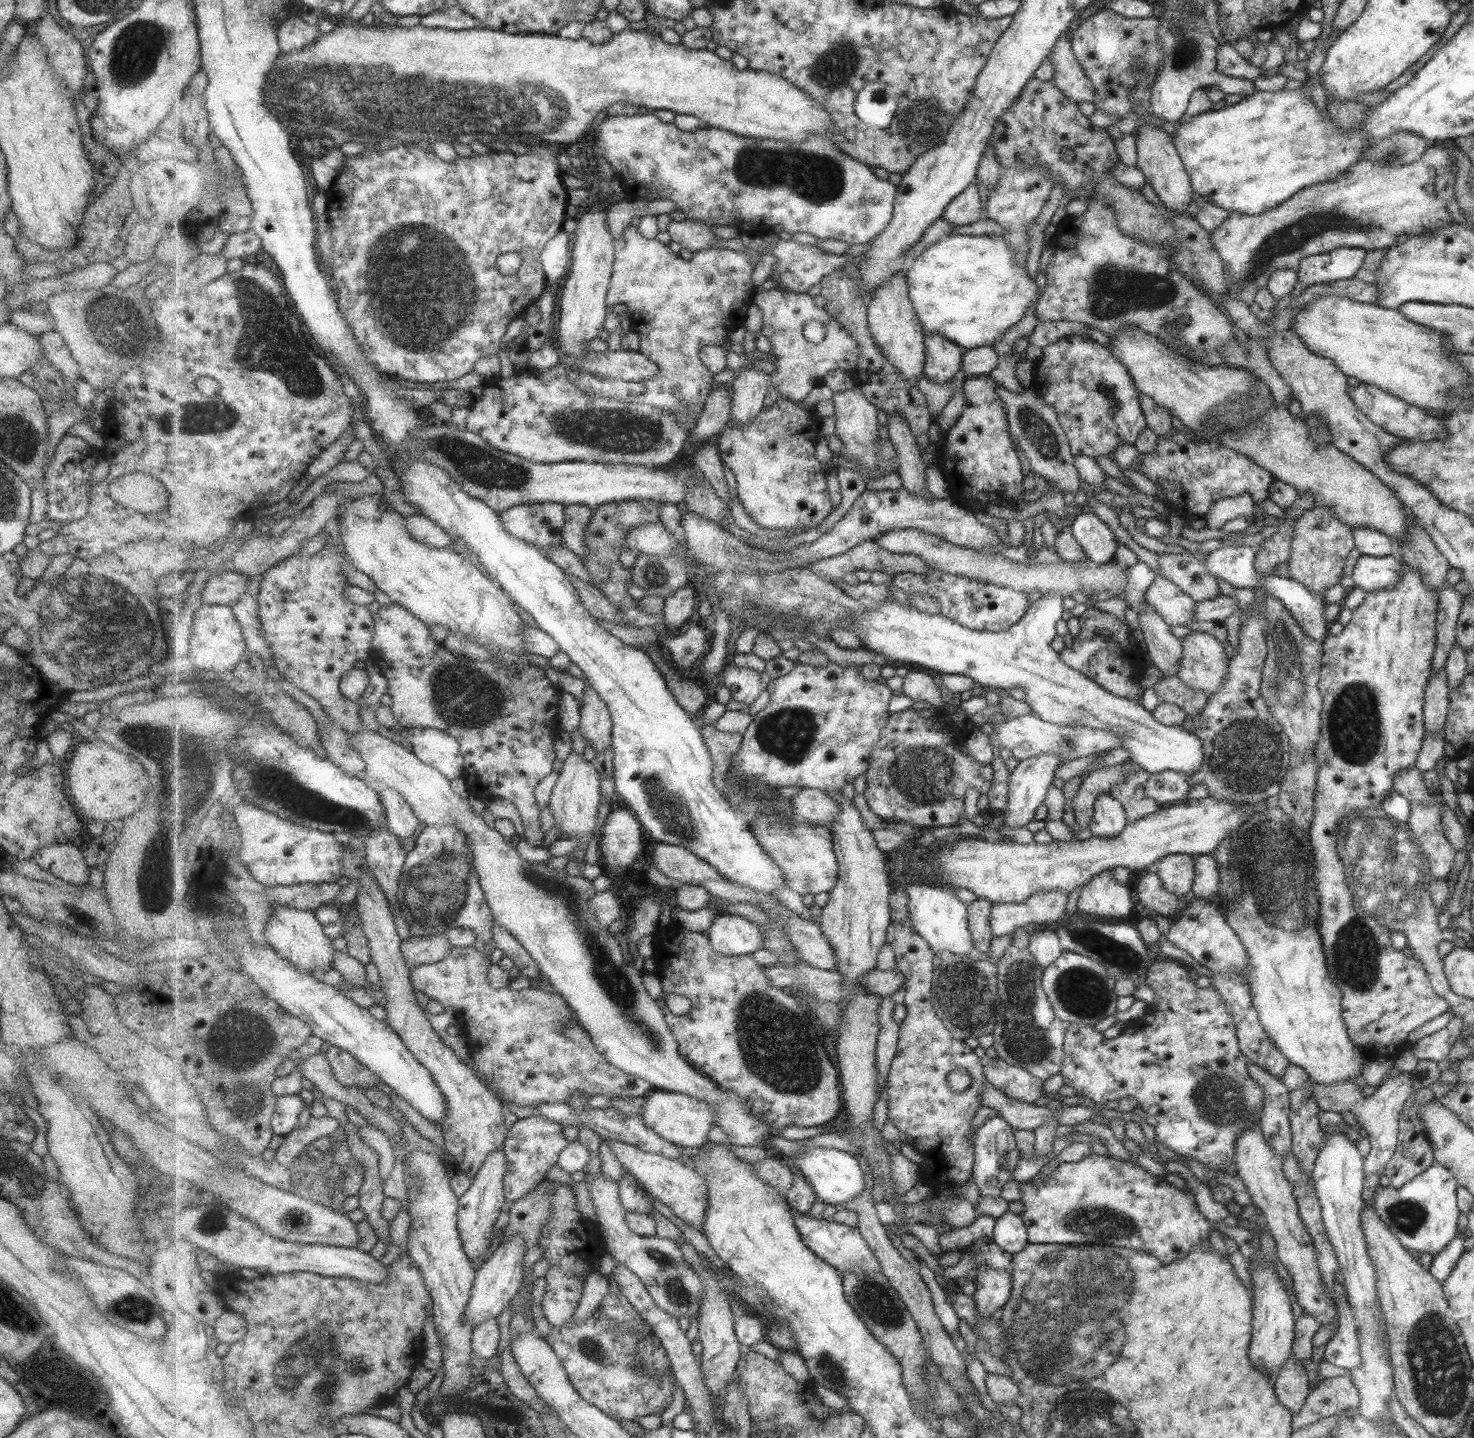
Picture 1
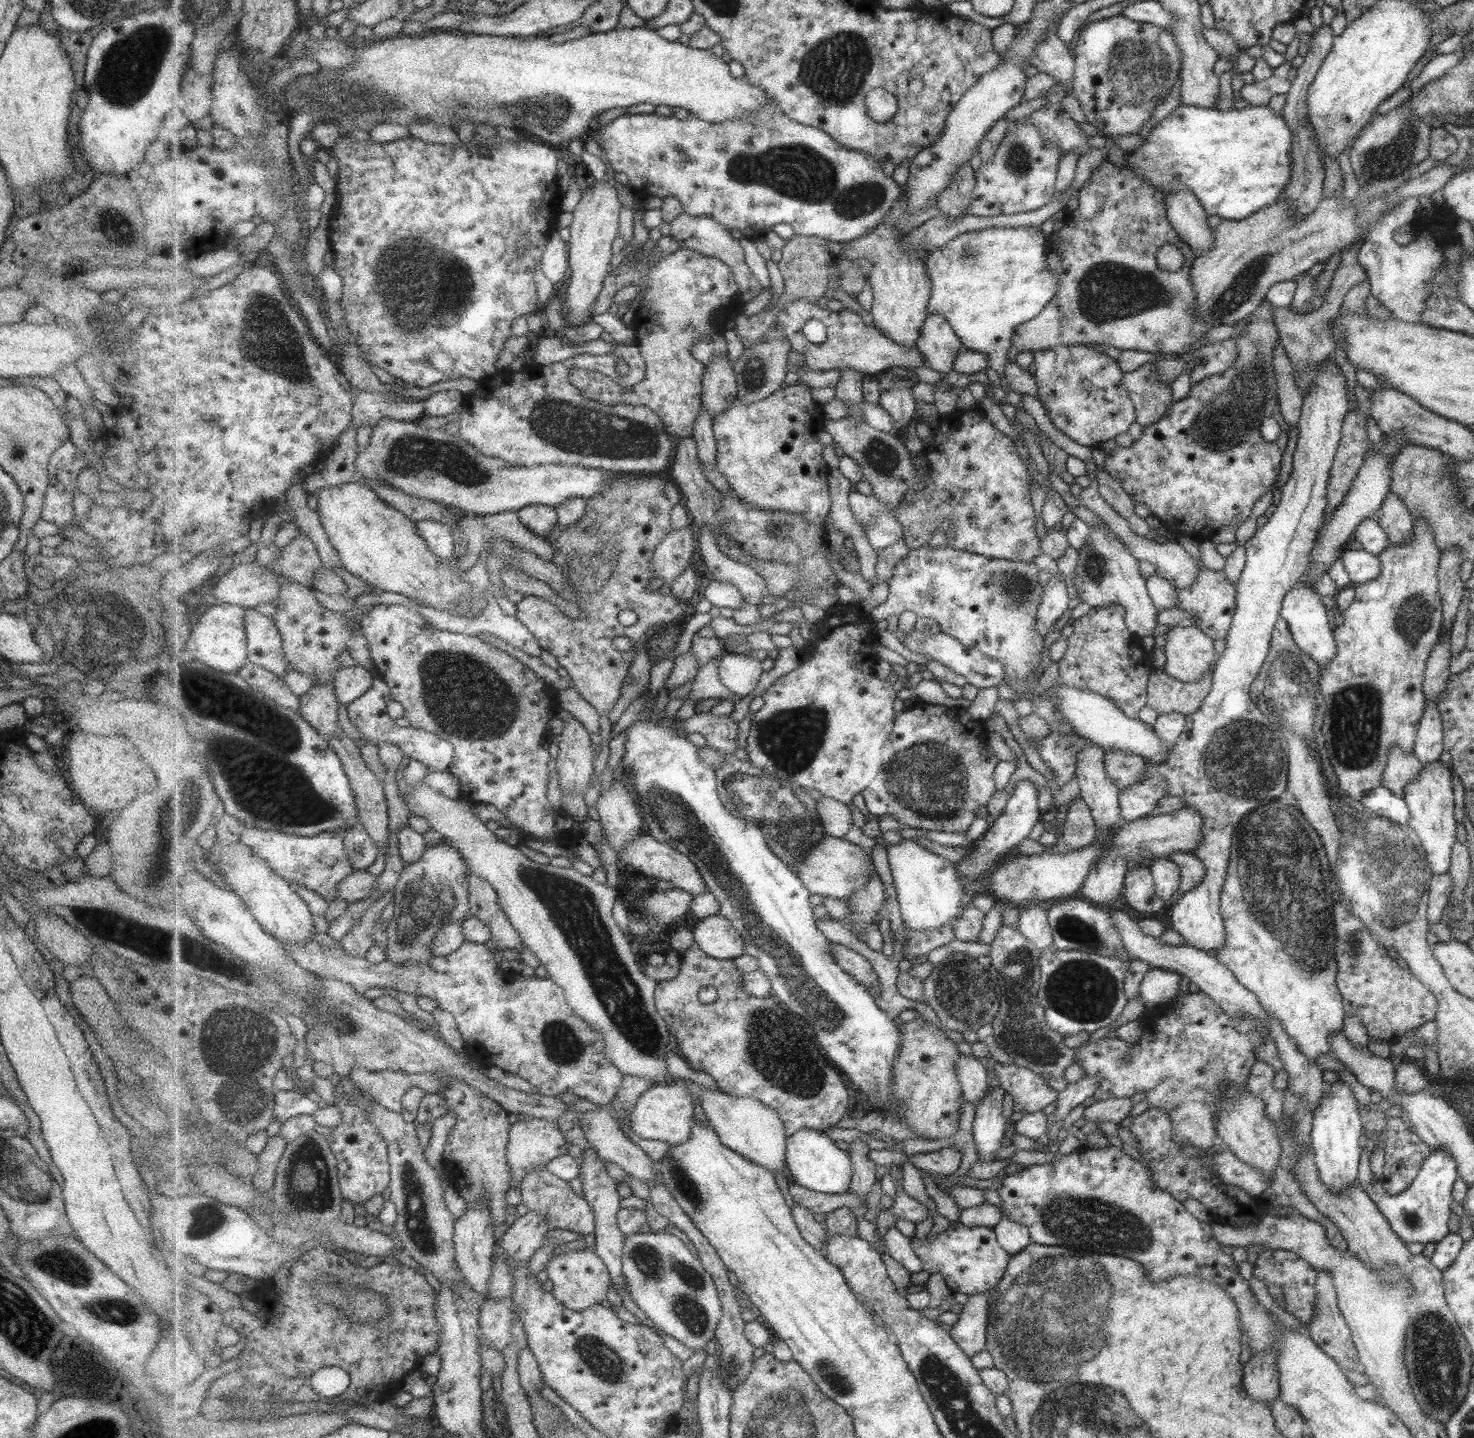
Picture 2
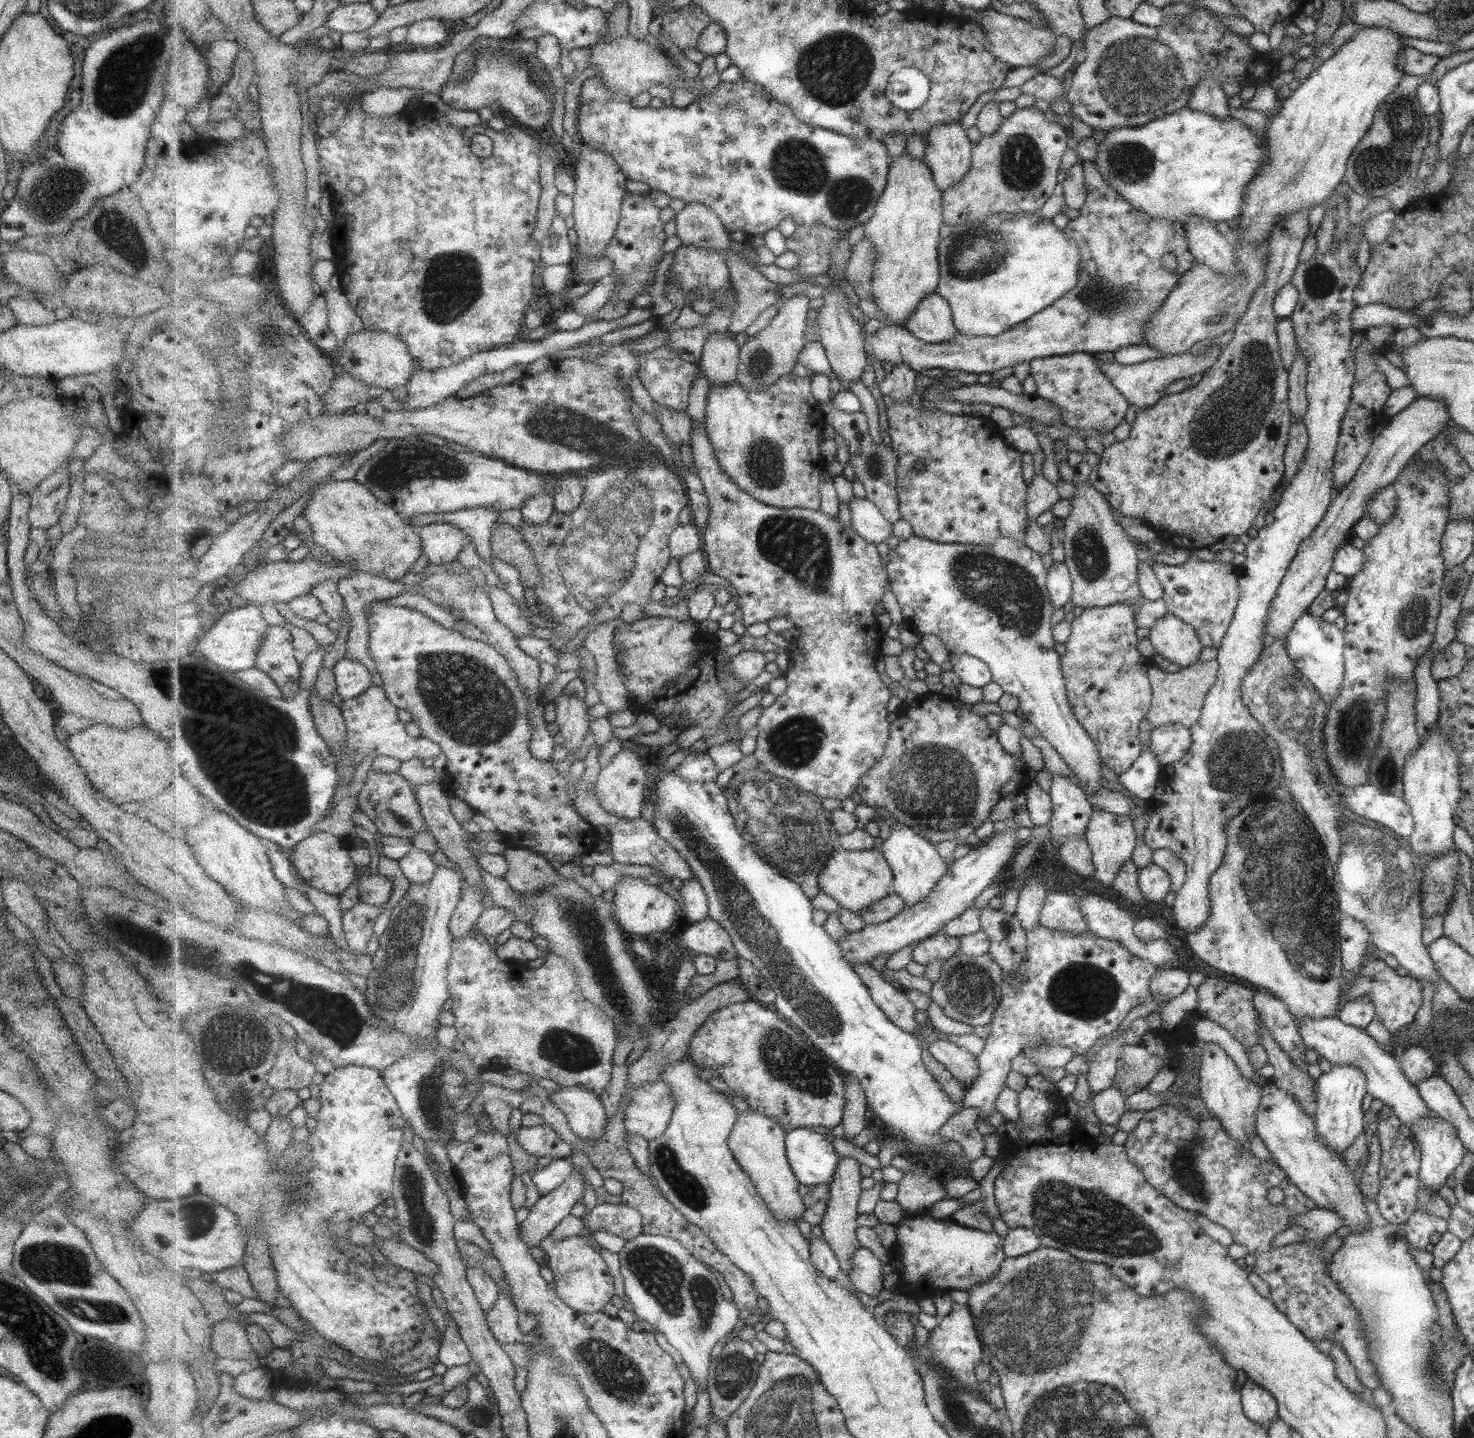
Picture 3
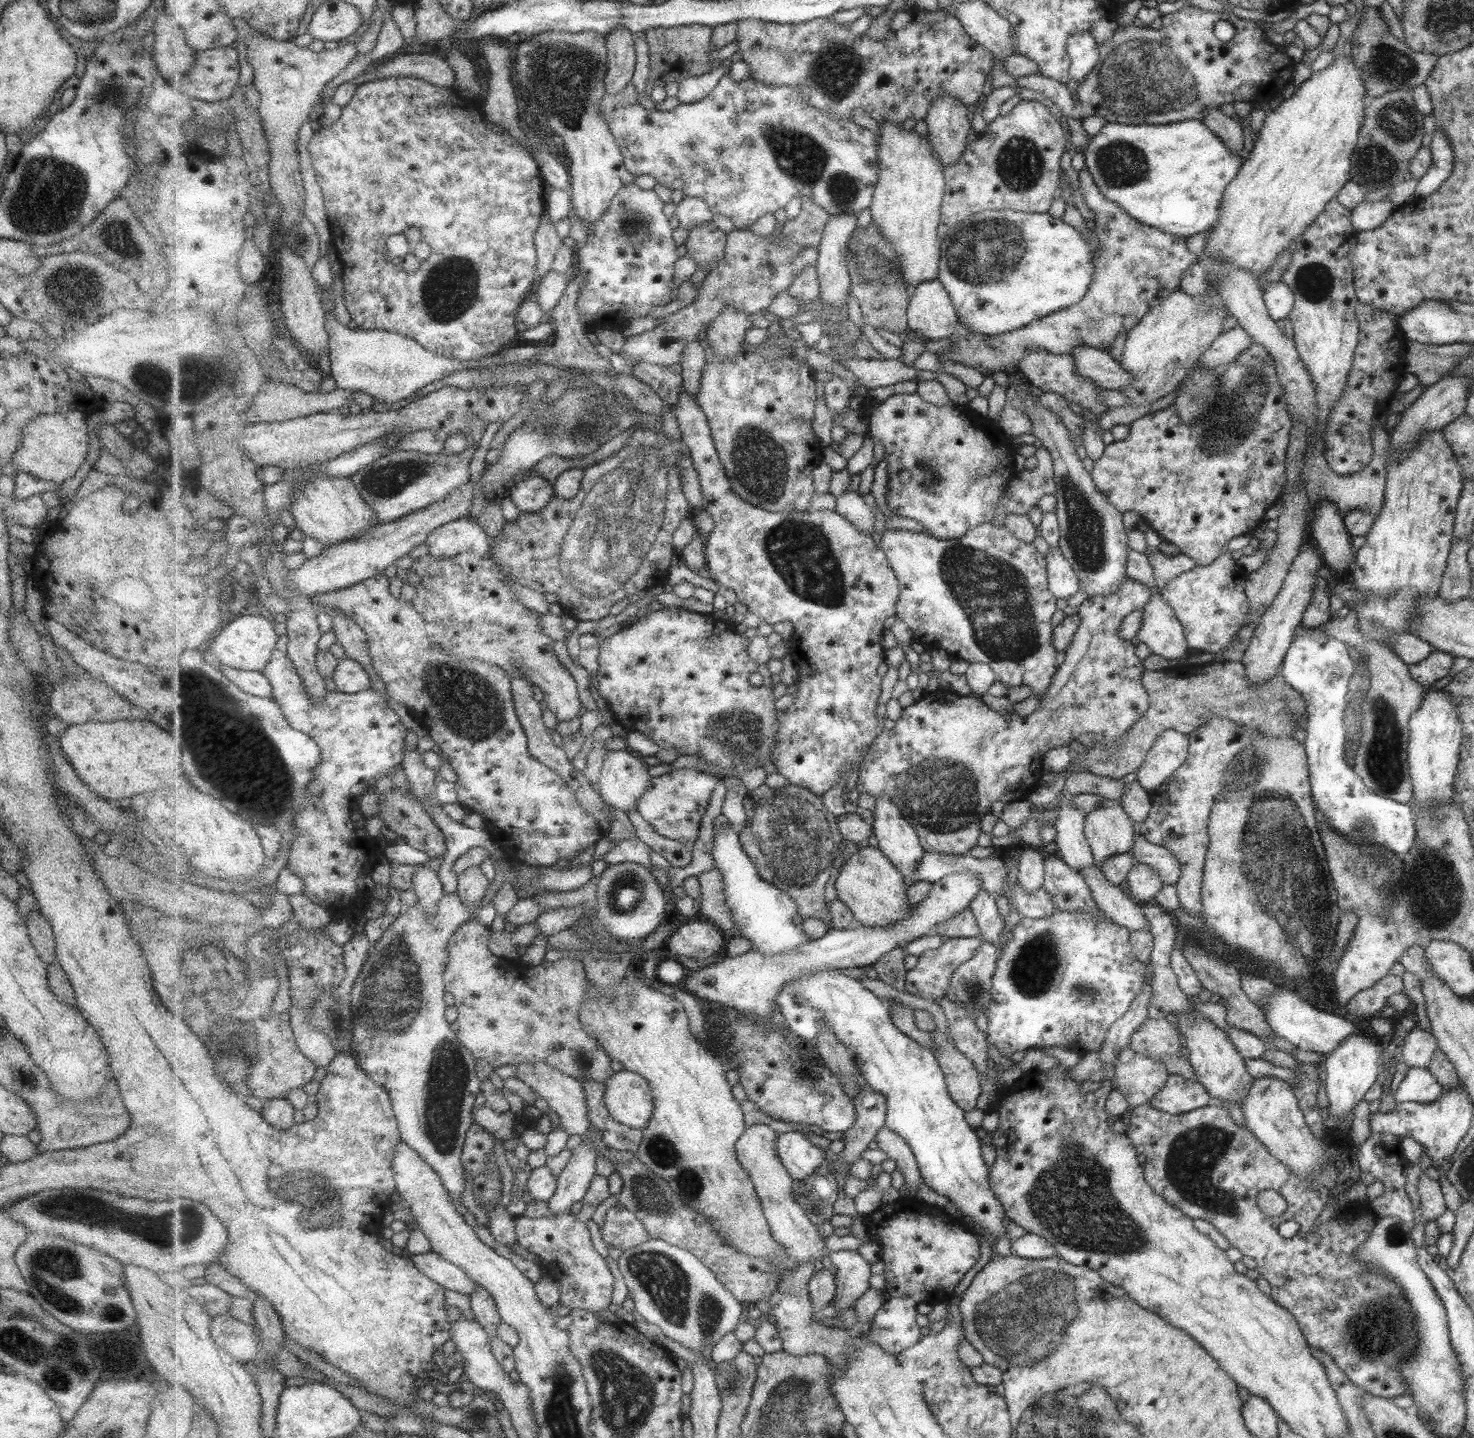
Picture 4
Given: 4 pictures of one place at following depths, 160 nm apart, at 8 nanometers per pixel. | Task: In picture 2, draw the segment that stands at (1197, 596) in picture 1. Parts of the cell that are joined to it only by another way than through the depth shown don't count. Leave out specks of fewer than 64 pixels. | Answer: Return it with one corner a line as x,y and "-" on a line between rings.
1091,478
1089,486
1081,489
1079,496
1080,506
1095,513
1107,525
1108,529
1116,534
1117,538
1129,549
1129,552
1138,561
1147,561
1153,564
1154,571
1157,576
1167,580
1174,588
1187,588
1193,584
1195,576
1197,576
1198,566
1191,558
1190,554
1177,542
1177,540
1167,540
1166,542
1157,543
1149,539
1135,535
1131,531
1131,526
1119,514
1115,513
1098,494
1096,480

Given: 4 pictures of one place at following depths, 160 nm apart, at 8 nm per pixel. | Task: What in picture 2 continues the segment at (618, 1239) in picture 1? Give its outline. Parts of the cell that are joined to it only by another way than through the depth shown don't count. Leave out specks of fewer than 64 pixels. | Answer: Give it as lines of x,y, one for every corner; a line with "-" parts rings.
655,1231
627,1236
623,1274
636,1306
666,1334
693,1350
705,1350
712,1340
716,1340
724,1315
718,1286
681,1234

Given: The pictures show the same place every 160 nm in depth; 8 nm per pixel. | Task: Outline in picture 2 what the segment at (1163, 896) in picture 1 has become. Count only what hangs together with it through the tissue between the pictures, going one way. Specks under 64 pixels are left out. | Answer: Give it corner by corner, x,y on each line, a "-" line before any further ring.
1146,864
1127,871
1122,895
1125,902
1137,912
1157,912
1167,905
1154,893
1153,877

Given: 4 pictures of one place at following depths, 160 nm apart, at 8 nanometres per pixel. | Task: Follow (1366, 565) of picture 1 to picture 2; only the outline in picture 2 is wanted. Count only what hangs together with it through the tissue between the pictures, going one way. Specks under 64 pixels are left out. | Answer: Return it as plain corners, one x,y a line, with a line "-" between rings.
1347,550
1340,552
1341,564
1347,575
1350,585
1365,584
1379,576
1379,561
1375,555
1365,550

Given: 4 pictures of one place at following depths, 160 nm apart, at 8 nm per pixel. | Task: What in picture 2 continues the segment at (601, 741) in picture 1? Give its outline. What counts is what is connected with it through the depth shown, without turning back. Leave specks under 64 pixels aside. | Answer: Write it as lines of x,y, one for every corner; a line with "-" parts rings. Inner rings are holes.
657,476
637,477
637,480
631,484
633,486
629,486
629,482
613,483
609,490
587,500
587,512
582,520
569,528
557,525
553,533
544,536
544,539
556,550
552,561
571,581
571,587
578,600
578,604
573,603
582,611
584,617
570,618
559,610
559,606
551,604
546,599
541,600
545,608
541,610
541,614
519,614
519,620
523,620
525,626
537,637
542,649
556,657
558,664
569,672
575,689
601,714
613,710
615,702
621,698
621,688
623,688
625,678
627,679
627,674
629,674
627,670
631,668
631,662
635,656
634,642
639,642
645,636
648,628
653,628
656,624
662,626
667,622
673,622
681,615
690,612
691,609
689,603
679,601
673,598
673,595
663,594
659,590
655,592
649,590
649,584
655,573
652,560
656,548
662,544
666,536
669,536
669,533
673,532
671,512
677,504
684,503
682,491
671,478
657,478
-
621,496
623,496
623,510
609,510
611,506
615,508
617,504
621,504
-
627,608
635,612
638,619
634,625
623,626
619,622
619,614
-
617,636
628,637
631,640
631,648
625,652
615,650
613,640

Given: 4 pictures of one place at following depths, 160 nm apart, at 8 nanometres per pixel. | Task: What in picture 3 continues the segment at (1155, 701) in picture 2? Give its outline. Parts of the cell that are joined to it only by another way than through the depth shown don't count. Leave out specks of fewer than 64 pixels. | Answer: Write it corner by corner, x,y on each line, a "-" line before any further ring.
1216,659
1197,661
1195,664
1180,668
1174,673
1161,671
1153,665
1147,673
1150,677
1153,700
1150,701
1150,710
1145,716
1145,721
1149,723
1151,732
1153,729
1168,723
1179,724
1187,728
1195,725
1201,716
1206,694
1218,678
1217,673
1218,662

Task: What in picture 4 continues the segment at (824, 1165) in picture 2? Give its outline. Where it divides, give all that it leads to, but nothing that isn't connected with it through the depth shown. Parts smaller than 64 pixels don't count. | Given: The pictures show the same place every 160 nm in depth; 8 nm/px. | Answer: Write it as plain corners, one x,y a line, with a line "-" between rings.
798,1131
779,1133
777,1149
783,1166
786,1166
795,1181
804,1180
825,1162
823,1149

